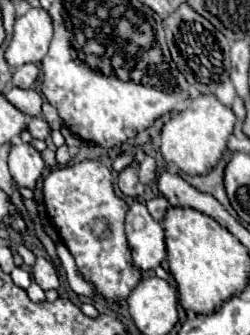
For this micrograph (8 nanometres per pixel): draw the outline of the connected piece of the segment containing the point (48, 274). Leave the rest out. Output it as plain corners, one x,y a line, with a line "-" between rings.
38,257
32,269
34,280
42,290
58,289
60,282
54,265
43,257

